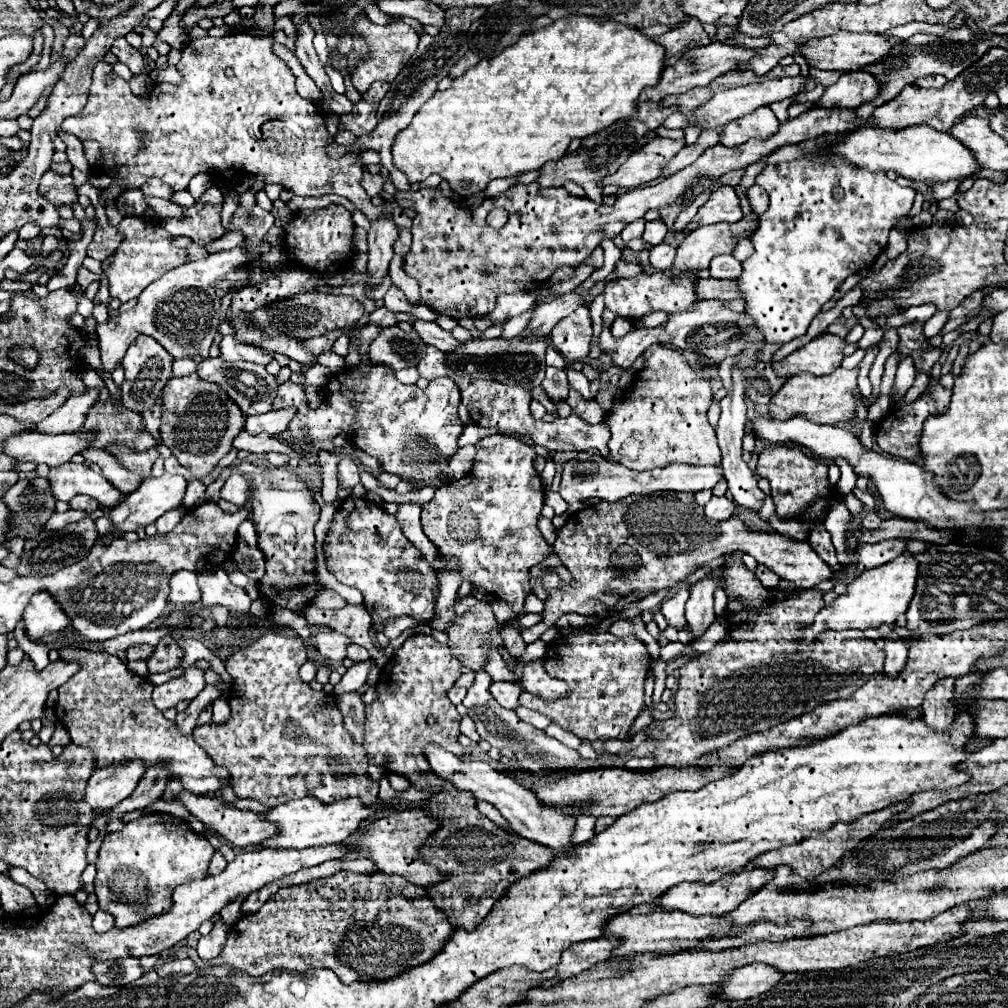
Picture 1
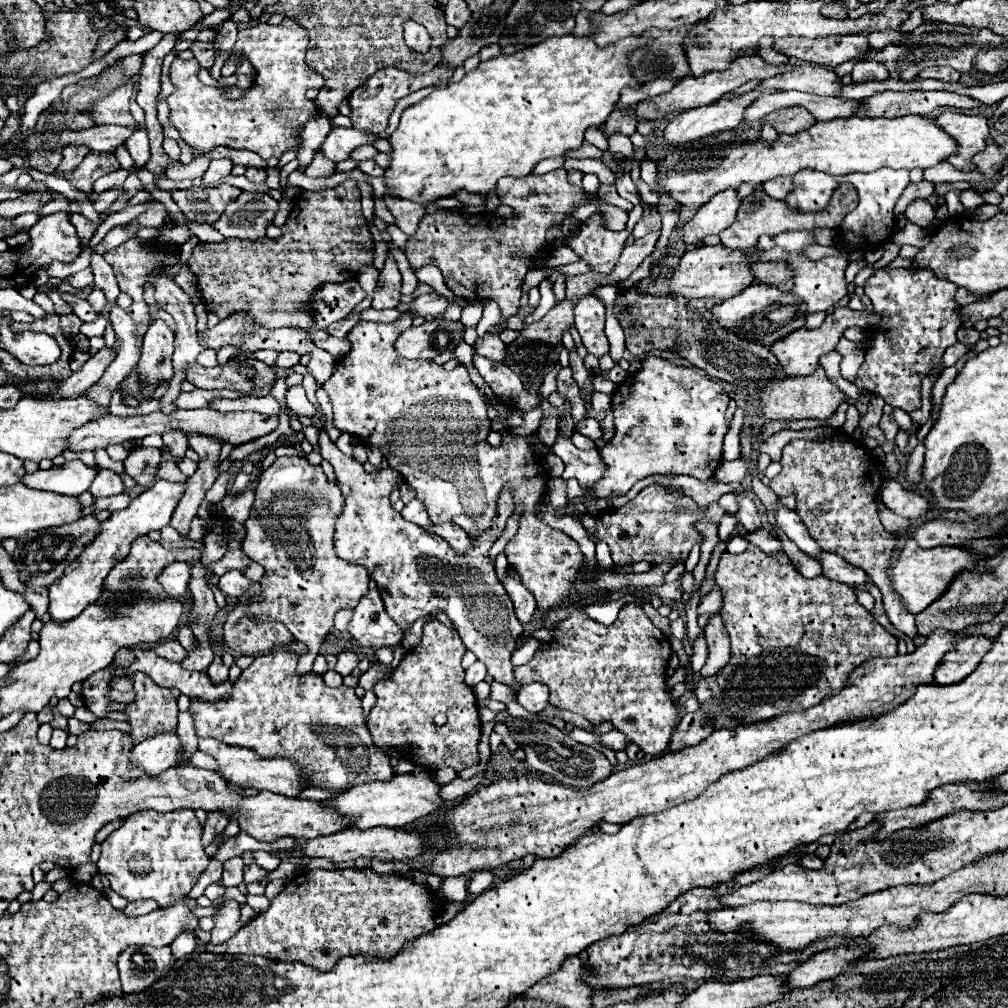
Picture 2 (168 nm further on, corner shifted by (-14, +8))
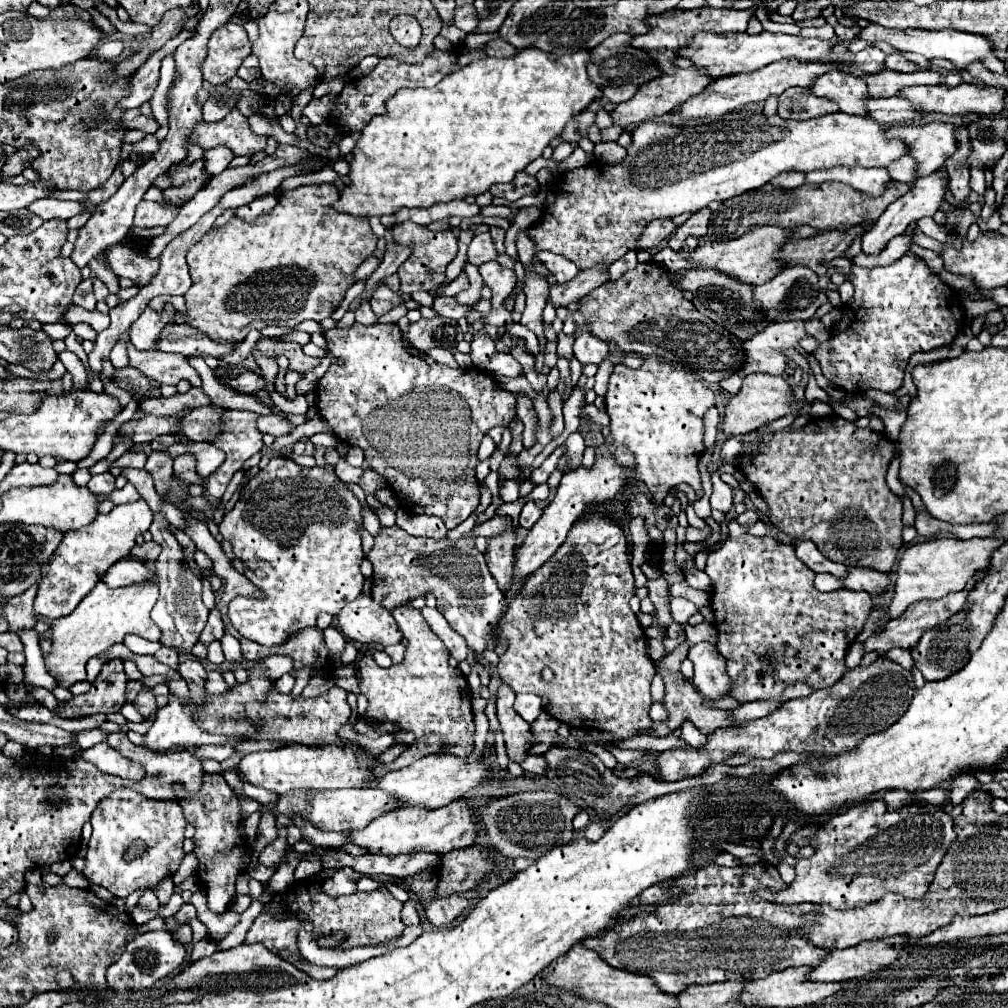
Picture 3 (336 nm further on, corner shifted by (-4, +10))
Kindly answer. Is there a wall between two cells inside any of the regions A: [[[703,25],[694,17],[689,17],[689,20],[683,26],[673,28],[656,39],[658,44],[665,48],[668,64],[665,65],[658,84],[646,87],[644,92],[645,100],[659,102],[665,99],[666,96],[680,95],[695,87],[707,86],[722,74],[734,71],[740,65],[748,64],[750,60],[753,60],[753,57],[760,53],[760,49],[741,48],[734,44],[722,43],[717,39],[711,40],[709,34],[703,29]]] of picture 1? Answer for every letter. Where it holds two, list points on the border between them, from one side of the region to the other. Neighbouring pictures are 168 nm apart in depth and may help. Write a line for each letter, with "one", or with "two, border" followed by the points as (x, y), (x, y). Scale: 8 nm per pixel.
A: two, border (712, 40), (706, 44), (689, 47), (680, 56), (668, 63)

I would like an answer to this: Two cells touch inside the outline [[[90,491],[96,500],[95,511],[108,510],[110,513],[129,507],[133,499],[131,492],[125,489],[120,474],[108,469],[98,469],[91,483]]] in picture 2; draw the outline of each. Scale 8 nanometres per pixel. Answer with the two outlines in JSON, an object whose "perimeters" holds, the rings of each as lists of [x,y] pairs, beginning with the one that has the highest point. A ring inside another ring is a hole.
{"perimeters":[[[[98,469],[97,476],[95,476],[90,486],[94,498],[115,496],[126,490],[120,474],[108,469]]],[[[129,490],[123,491],[122,494],[108,497],[99,497],[94,501],[95,511],[108,510],[110,513],[123,510],[129,507],[133,499]]]]}

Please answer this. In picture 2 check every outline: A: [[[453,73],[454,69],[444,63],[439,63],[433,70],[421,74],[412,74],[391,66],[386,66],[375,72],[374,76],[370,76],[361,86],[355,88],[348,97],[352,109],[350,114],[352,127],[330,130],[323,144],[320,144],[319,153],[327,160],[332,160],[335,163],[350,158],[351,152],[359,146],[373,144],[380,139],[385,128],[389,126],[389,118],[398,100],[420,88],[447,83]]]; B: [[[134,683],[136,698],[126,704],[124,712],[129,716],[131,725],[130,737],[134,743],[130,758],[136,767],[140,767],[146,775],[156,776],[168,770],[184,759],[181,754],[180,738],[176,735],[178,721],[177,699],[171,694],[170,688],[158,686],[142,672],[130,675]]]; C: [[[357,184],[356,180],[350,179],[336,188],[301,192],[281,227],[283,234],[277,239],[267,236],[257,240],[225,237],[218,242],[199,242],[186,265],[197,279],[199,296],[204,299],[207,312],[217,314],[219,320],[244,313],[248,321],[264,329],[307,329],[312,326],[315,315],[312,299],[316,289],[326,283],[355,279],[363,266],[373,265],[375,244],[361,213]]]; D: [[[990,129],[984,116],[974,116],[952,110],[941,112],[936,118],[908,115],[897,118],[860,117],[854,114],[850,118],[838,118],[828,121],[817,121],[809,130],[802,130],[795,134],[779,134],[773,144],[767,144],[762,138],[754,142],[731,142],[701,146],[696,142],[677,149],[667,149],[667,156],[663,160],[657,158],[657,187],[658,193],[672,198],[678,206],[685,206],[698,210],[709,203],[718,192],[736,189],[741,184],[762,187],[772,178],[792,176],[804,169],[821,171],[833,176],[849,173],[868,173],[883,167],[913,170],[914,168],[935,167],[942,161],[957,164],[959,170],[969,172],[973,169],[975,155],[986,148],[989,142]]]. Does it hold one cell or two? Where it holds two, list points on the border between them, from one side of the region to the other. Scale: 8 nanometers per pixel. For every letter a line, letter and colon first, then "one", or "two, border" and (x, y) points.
A: two, border (352, 127), (373, 132), (380, 136)
B: two, border (175, 731), (164, 731), (150, 738), (143, 739), (134, 745)
C: one
D: two, border (934, 118), (934, 121), (957, 145), (957, 149), (946, 160)

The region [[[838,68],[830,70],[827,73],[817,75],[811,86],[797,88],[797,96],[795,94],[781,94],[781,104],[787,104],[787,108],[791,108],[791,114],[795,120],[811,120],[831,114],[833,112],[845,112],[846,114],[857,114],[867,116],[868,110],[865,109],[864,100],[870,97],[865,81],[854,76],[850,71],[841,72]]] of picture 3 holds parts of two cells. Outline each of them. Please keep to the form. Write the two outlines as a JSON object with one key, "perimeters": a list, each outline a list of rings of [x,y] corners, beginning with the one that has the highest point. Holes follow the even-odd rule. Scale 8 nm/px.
{"perimeters":[[[[838,68],[827,73],[817,75],[808,90],[817,97],[828,98],[835,102],[840,111],[846,114],[867,116],[864,100],[870,97],[865,81],[854,76],[850,71],[841,72]]],[[[808,87],[797,88],[797,96],[795,94],[781,94],[781,104],[787,104],[787,108],[791,108],[791,114],[795,120],[811,120],[840,112],[840,108],[833,101],[829,101],[825,97],[817,97],[808,90]]]]}

